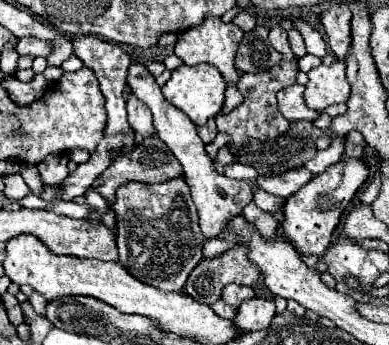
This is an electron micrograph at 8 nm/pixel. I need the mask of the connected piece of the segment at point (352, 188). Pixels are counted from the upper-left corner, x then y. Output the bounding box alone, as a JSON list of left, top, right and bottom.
[284,156,368,256]

